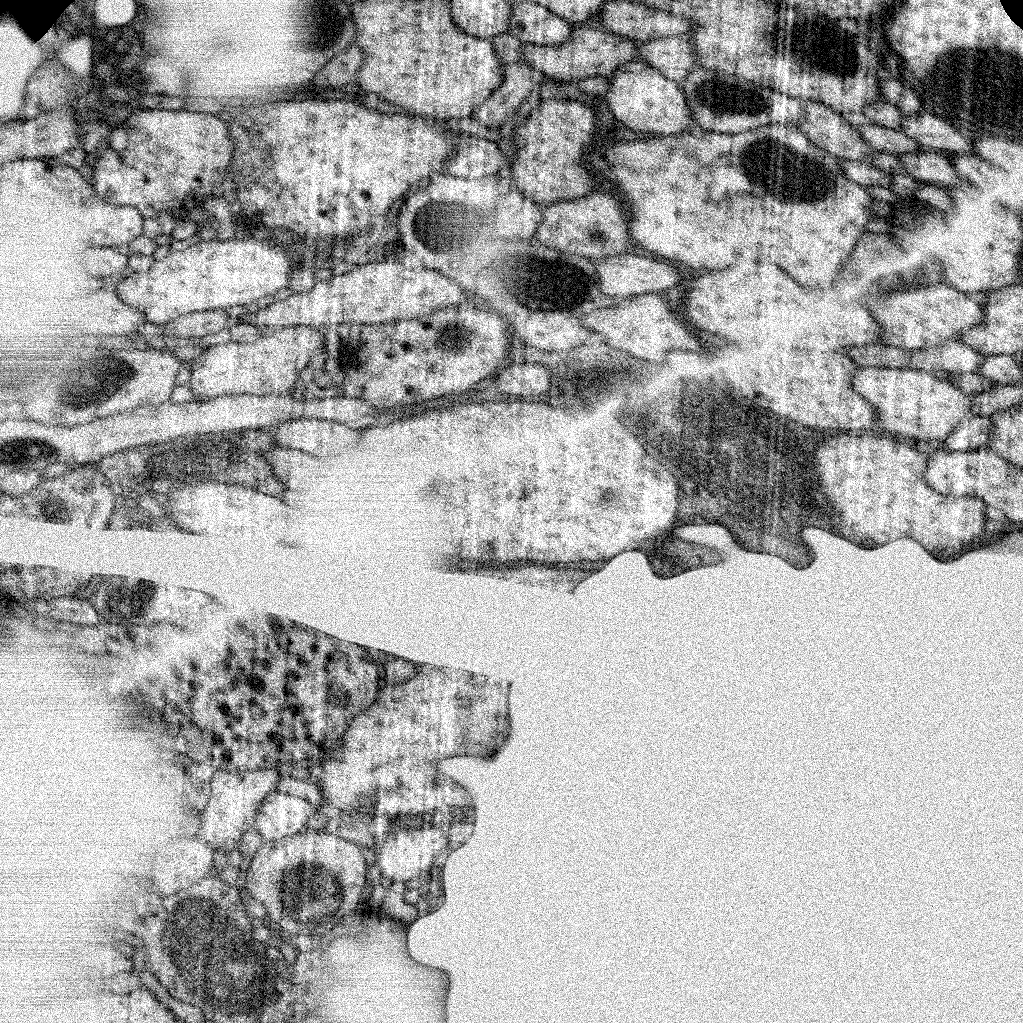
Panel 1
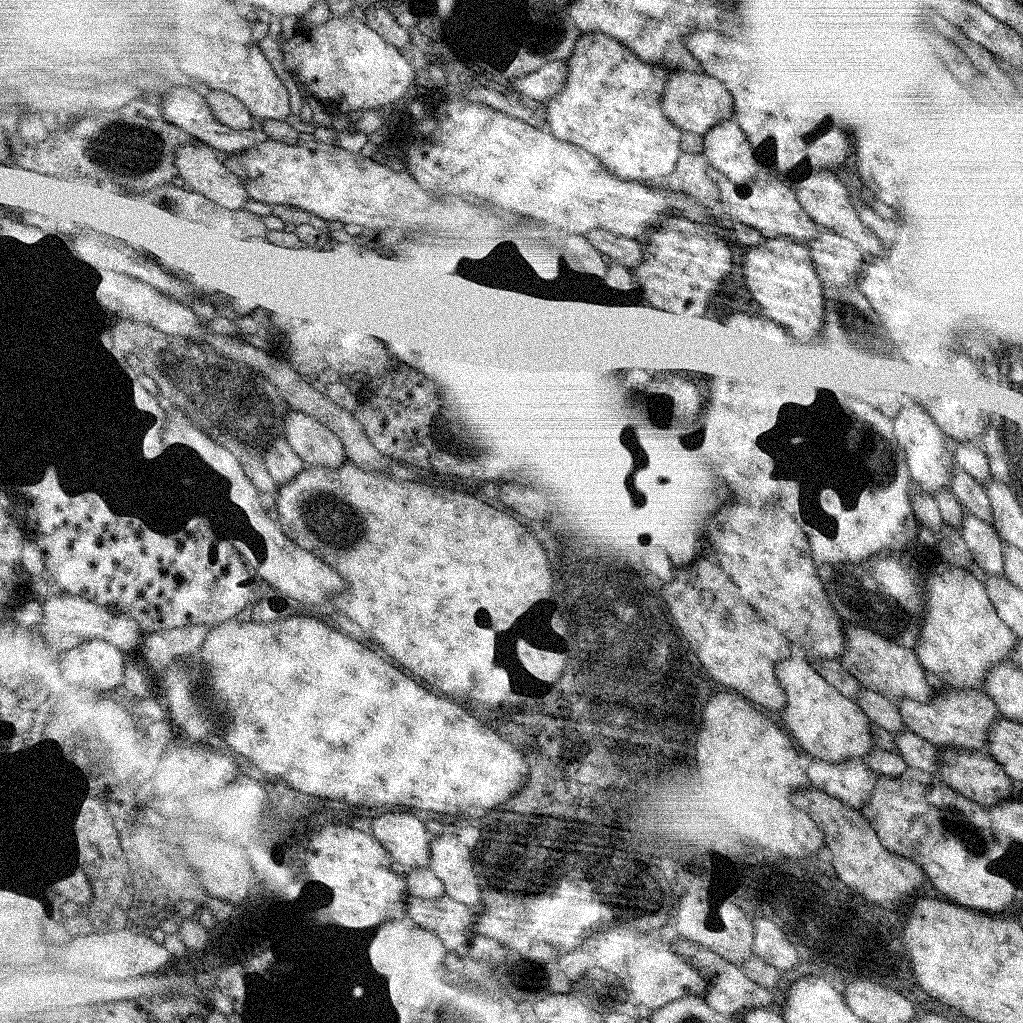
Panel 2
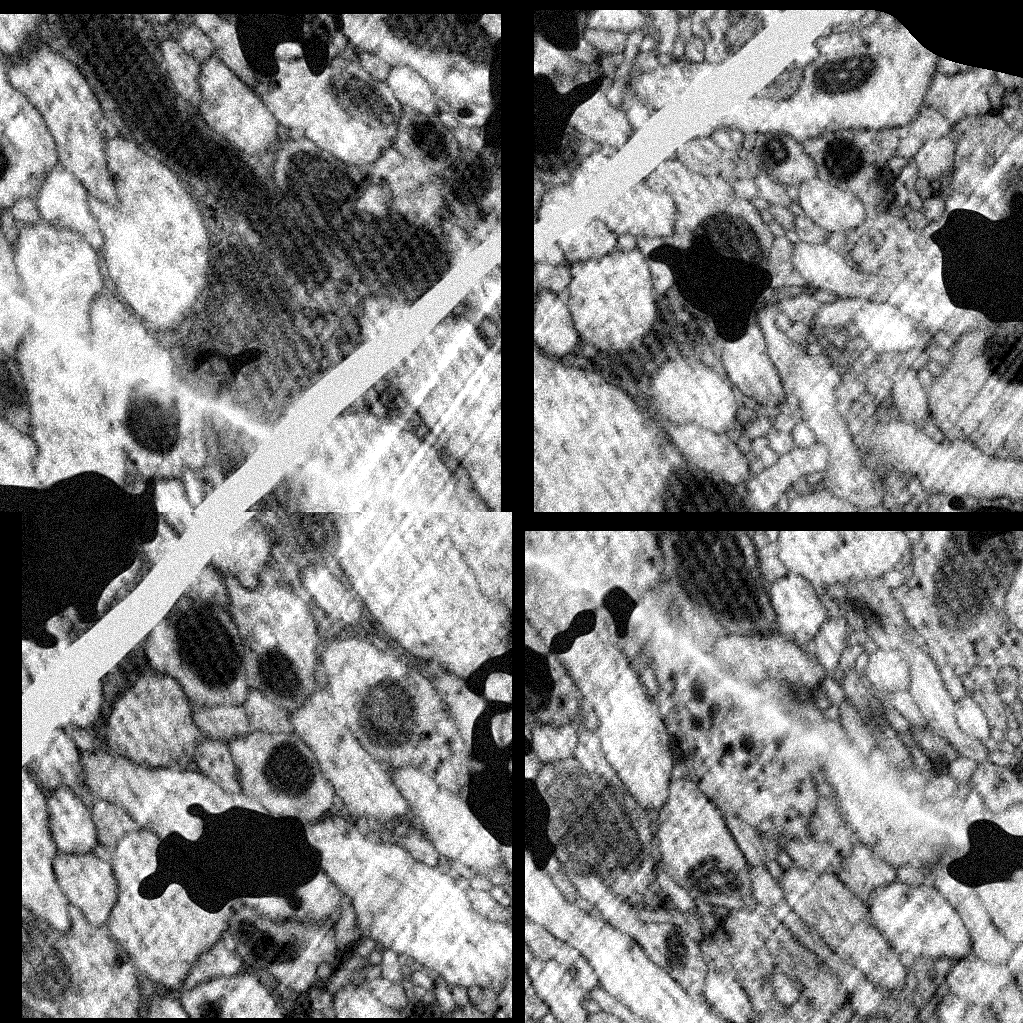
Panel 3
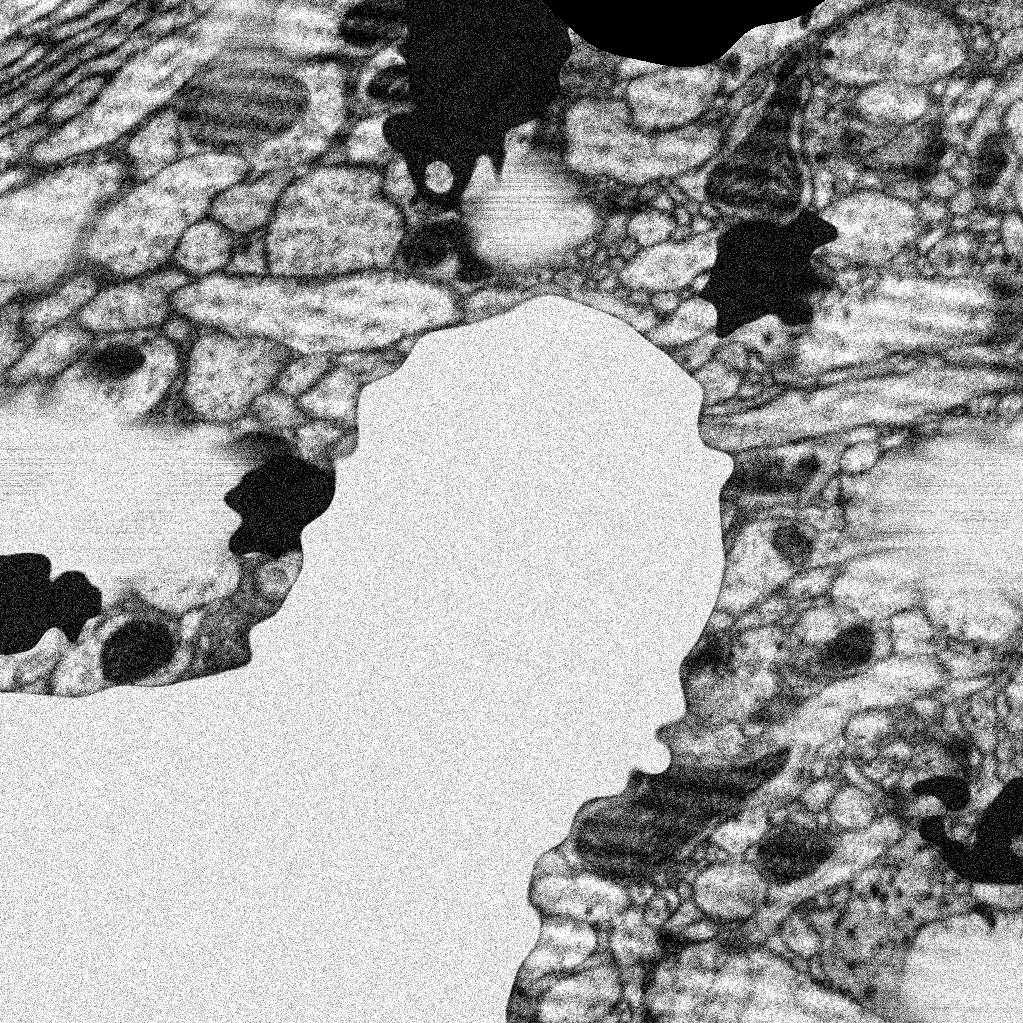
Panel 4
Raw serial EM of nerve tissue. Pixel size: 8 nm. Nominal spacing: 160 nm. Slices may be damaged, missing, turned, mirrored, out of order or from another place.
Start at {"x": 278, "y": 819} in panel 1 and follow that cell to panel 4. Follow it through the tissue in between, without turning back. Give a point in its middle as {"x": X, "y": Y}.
{"x": 731, "y": 836}

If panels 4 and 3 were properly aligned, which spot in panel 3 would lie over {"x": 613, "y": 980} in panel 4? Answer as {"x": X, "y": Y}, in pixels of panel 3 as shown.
{"x": 757, "y": 382}

